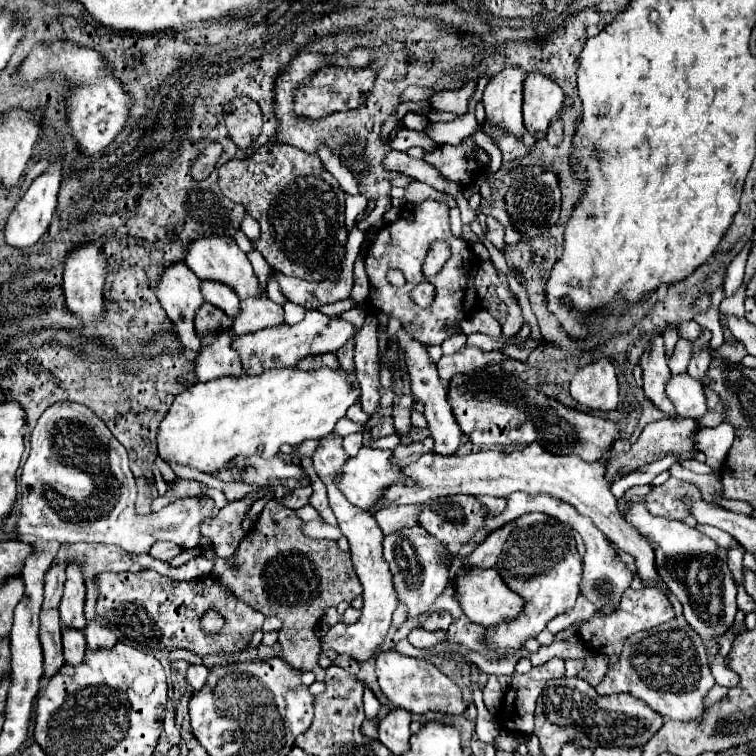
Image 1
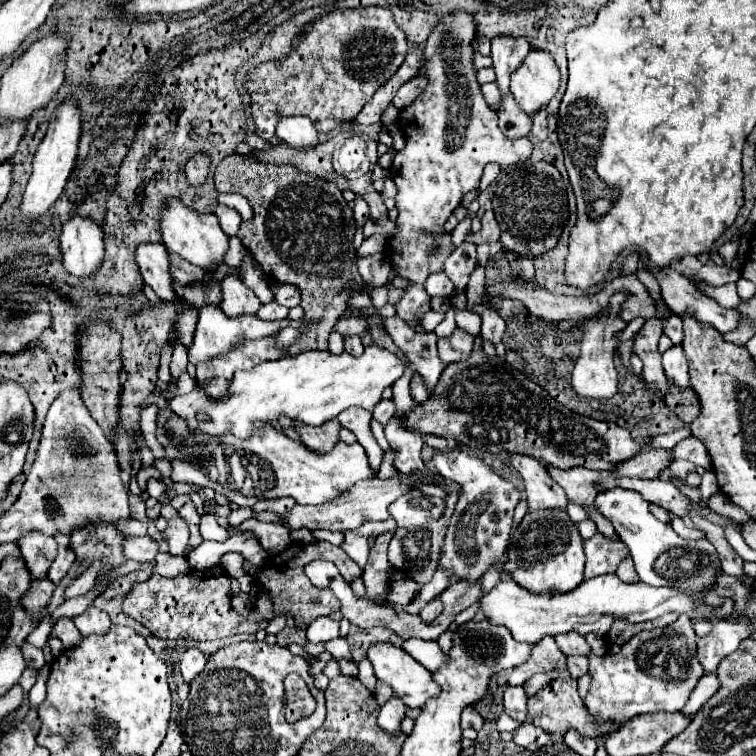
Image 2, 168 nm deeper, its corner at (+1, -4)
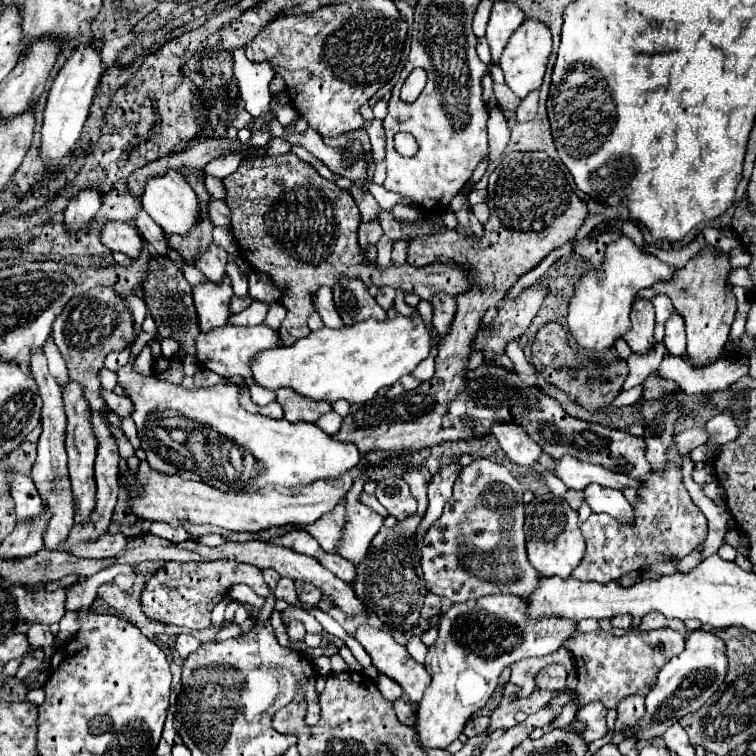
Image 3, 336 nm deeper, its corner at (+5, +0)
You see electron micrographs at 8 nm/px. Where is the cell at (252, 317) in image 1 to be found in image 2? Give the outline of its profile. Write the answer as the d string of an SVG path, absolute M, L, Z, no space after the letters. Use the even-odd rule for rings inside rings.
M238 274L224 276L222 284L222 302L220 308L228 316L240 316L240 314L256 314L256 310L262 306L254 292L246 288L246 284L238 278Z

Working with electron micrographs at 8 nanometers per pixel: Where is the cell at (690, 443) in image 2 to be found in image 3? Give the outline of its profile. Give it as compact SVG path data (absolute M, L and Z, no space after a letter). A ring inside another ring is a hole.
M716 414L714 418L710 418L704 424L704 430L706 430L706 436L708 436L708 442L704 446L708 446L708 448L732 442L738 436L738 426L730 418L730 414Z

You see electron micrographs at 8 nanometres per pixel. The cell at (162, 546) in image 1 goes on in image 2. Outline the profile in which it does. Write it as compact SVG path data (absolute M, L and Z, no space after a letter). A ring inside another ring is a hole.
M130 536L122 542L124 558L136 560L136 562L152 562L158 554L158 544L150 536Z

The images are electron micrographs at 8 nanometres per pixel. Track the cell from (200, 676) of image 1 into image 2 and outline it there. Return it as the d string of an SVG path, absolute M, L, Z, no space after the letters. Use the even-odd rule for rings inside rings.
M188 648L180 658L180 670L186 682L190 682L194 676L198 676L206 666L206 656L198 648Z

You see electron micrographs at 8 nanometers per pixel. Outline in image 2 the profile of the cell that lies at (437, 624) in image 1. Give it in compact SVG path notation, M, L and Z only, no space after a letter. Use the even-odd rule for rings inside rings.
M436 598L436 600L428 602L428 604L420 610L420 618L426 620L426 622L432 622L432 620L436 620L436 618L440 616L440 612L442 612L442 602Z

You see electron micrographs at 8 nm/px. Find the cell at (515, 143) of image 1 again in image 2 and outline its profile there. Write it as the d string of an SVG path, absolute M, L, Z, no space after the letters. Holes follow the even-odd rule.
M452 10L442 14L426 40L424 60L418 72L418 76L428 78L428 84L398 116L406 144L396 152L390 168L398 188L398 232L388 242L386 256L390 264L398 268L398 276L412 282L396 304L396 314L412 328L418 324L418 318L430 310L430 296L424 290L428 274L440 272L452 252L452 236L432 236L426 232L442 232L444 222L452 216L452 210L460 206L466 192L478 188L488 162L506 168L528 162L532 154L532 142L528 138L508 138L500 132L498 116L488 108L476 80L476 68L472 64L474 38L476 22L470 12ZM428 250L436 250L436 256L428 256Z

